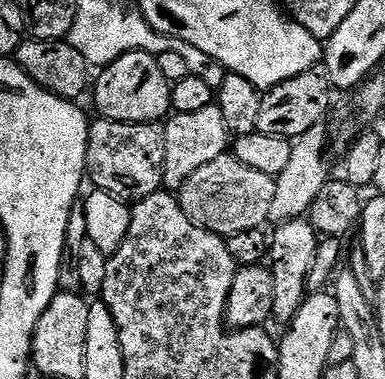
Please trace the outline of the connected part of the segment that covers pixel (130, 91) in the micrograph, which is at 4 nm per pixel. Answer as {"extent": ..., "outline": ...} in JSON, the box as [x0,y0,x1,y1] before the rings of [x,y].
{"extent":[91,52,173,124],"outline":[[[128,52],[109,65],[96,77],[91,88],[93,104],[100,115],[115,122],[156,124],[170,115],[173,107],[173,89],[163,76],[157,57],[151,52]]]}

